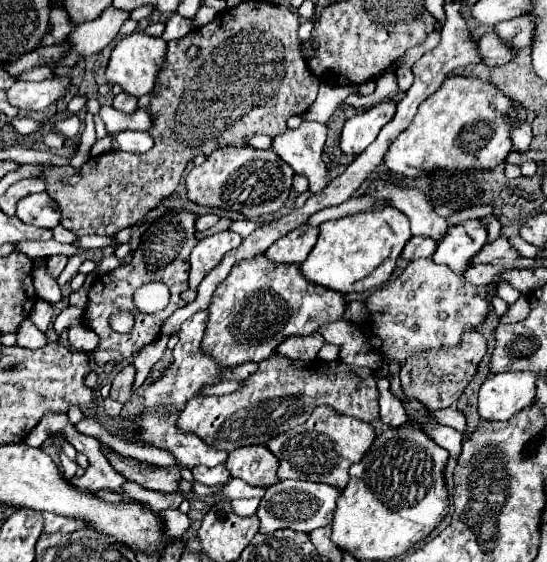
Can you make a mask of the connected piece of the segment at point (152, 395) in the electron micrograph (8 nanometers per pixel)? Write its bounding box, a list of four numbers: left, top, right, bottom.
[138,310,228,468]

